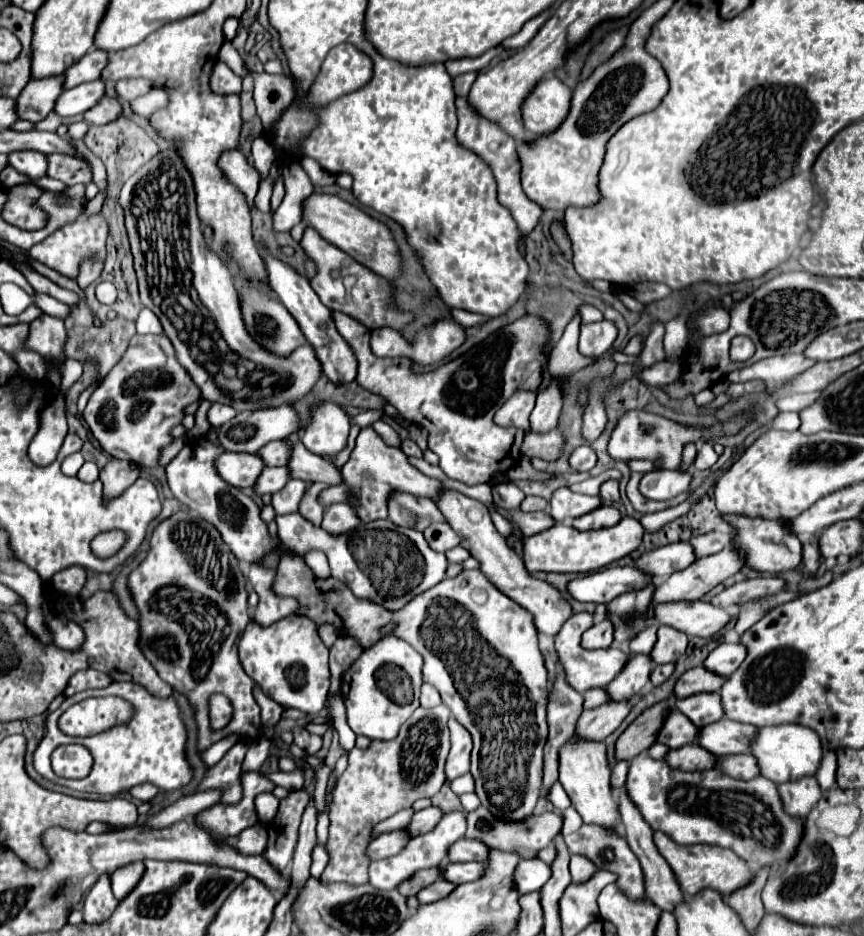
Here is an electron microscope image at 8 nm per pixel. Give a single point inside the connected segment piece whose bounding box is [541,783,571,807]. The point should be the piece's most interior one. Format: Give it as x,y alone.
556,795

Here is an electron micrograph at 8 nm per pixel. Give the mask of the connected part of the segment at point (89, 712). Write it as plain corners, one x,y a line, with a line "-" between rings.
117,697
85,699
69,707
61,719
59,727
71,737
91,737
113,725
121,725
131,719
133,707

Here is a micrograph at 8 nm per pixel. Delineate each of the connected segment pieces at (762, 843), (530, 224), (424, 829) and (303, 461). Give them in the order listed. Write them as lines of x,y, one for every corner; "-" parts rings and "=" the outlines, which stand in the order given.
641,753
631,759
625,787
653,829
667,833
681,845
707,843
731,849
753,869
783,863
801,839
799,819
783,811
777,785
765,777
737,781
723,771
675,771
669,763
=
459,97
456,99
457,107
457,139
463,147
475,151
477,155
481,155
489,167
493,169
493,175
497,179
497,193
499,193
499,201
511,211
511,215
515,217
519,229
527,235
531,233
539,221
541,221
541,215
543,215
543,207
539,207
537,203
533,203
523,187
521,187
521,177
519,177
519,155
517,155
517,141
511,137
511,135
505,135
505,131
501,131
497,125
489,123
487,119
477,119
477,111
469,105
467,97
=
433,805
427,807
427,809
421,809
421,811
417,811
413,815
407,831
413,837
423,835
423,833
429,833
429,831
433,831
433,827
437,827
437,823
441,821
441,815
443,815
443,811
439,807
433,807
=
291,435
289,443
293,443
293,455
289,457
287,467
293,471
293,479
309,479
309,483
321,481
327,485
343,483
341,469
331,459
323,459
307,451
303,443
297,439
297,435

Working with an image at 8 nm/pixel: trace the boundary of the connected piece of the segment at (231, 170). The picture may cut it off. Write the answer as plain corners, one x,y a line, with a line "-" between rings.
237,149
225,151
219,167
221,167
223,175
229,179
229,183
235,183
235,187
245,195
247,205
255,207
253,199
255,199
257,189
259,189
259,173
253,167
249,167
243,153

